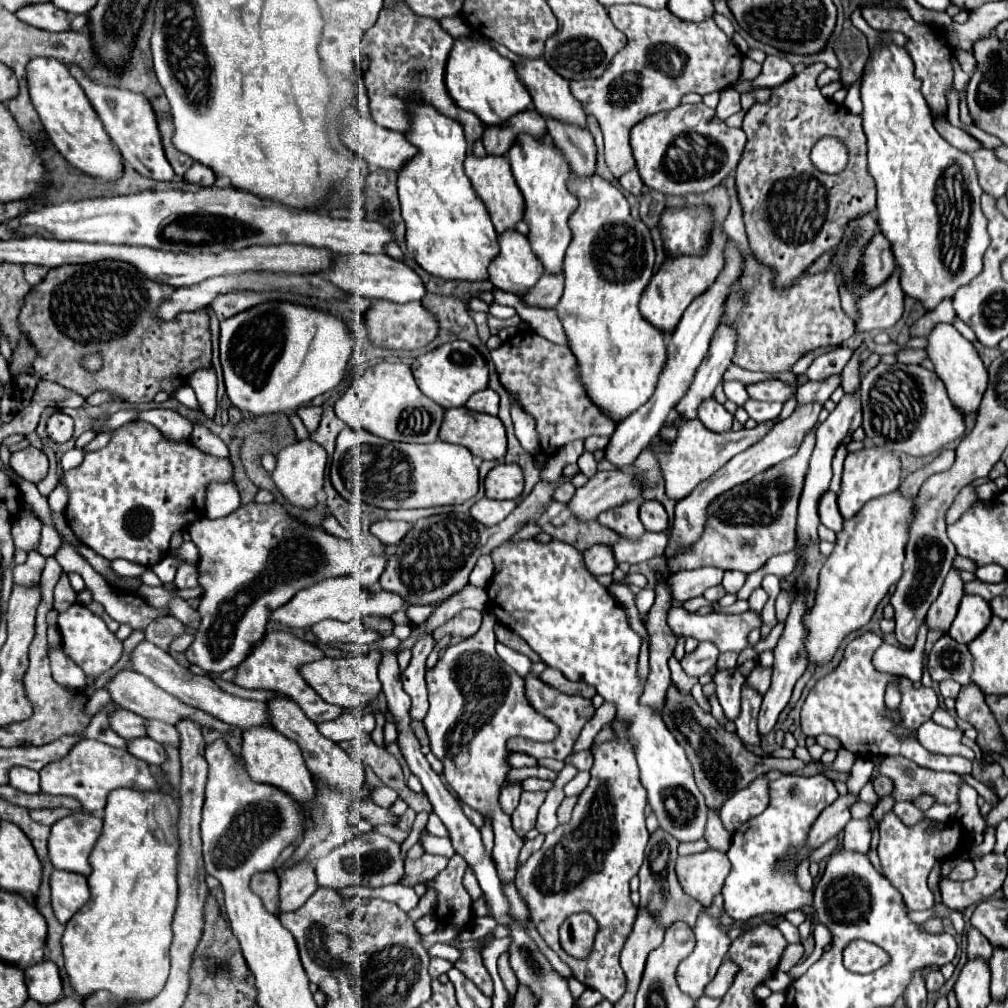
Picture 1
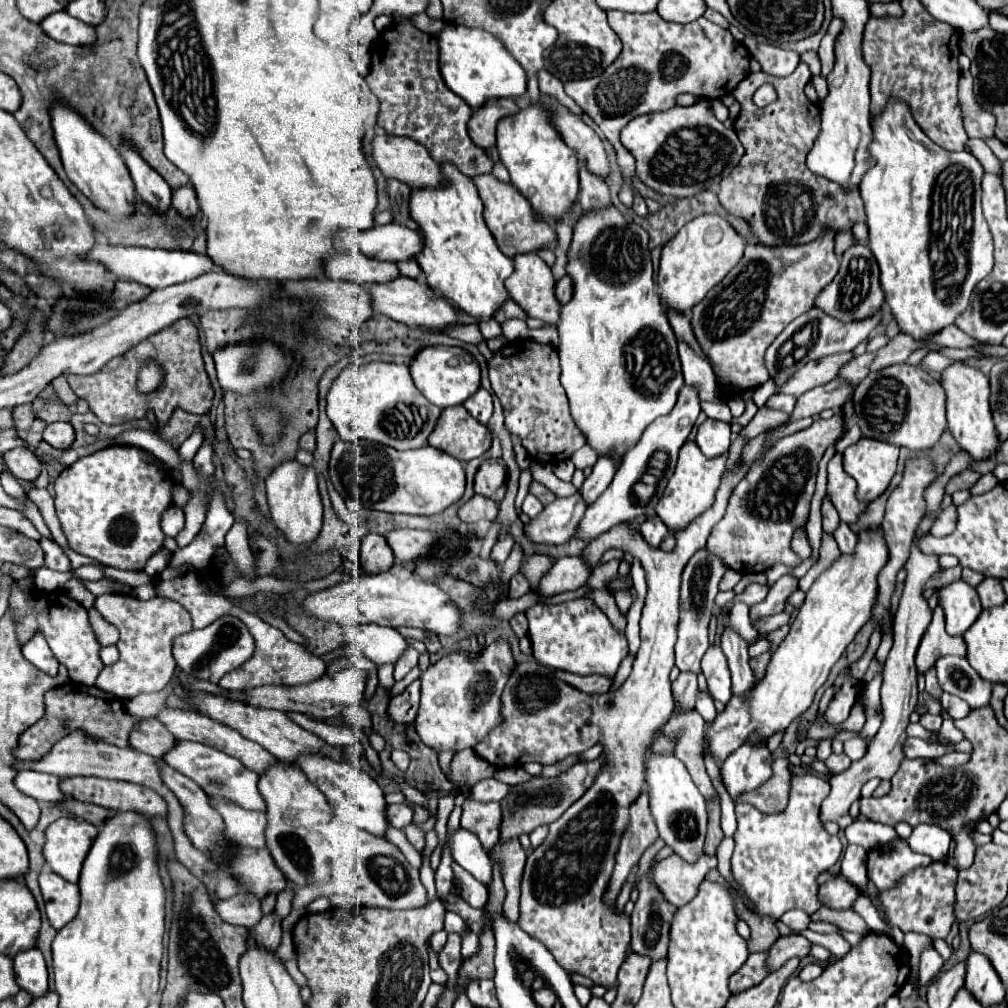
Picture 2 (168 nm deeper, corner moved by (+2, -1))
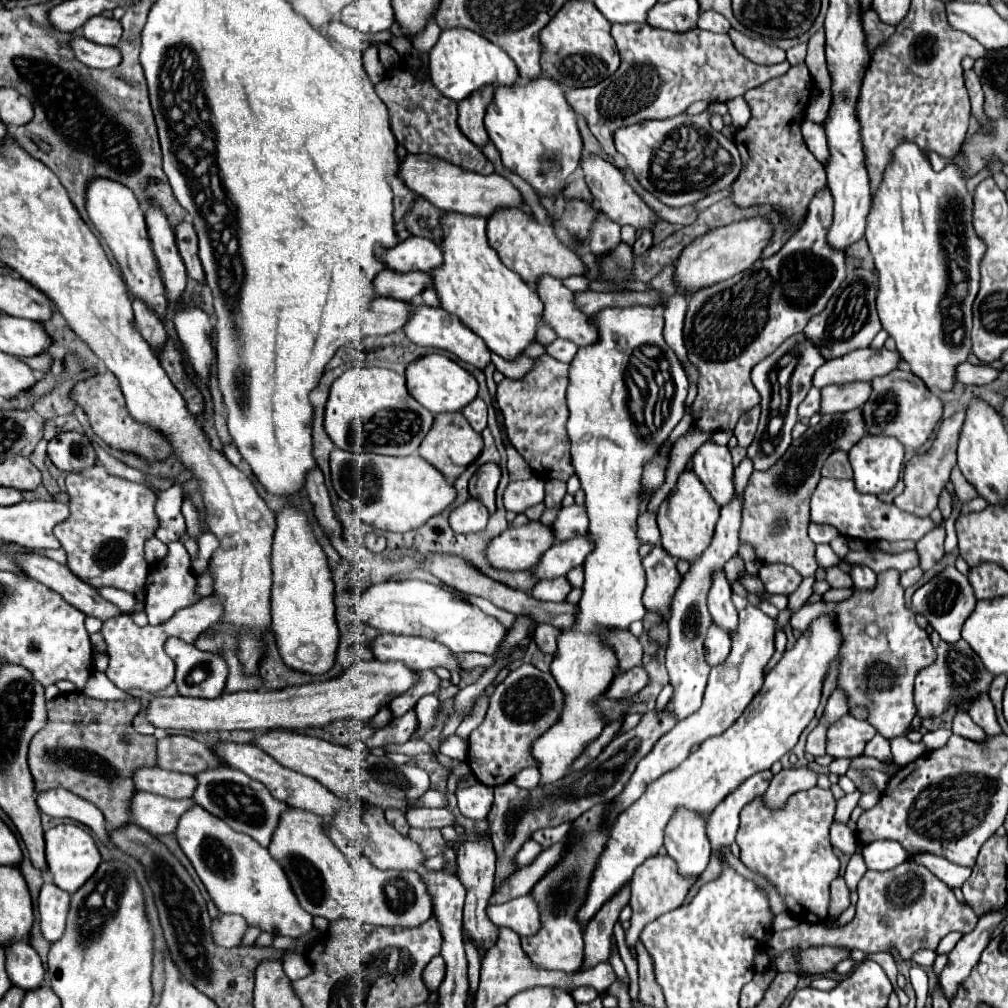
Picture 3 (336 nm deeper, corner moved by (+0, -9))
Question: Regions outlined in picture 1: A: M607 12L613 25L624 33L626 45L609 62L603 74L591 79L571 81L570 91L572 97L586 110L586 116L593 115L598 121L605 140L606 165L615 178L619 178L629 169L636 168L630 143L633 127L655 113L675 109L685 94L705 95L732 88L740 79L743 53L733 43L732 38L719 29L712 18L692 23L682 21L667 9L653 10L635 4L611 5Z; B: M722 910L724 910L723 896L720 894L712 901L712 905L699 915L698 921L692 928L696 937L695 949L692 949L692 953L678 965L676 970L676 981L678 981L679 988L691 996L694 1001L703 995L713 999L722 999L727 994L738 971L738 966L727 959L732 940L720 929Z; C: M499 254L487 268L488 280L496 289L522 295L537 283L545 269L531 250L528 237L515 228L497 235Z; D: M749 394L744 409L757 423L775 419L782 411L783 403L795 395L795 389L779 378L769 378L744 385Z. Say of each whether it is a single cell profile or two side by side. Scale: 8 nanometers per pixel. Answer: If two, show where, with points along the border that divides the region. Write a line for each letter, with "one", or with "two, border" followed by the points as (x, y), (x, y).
A: one
B: two, border (726, 959), (718, 966), (714, 976), (706, 984), (704, 994)
C: one
D: two, border (749, 398), (777, 401), (782, 404)

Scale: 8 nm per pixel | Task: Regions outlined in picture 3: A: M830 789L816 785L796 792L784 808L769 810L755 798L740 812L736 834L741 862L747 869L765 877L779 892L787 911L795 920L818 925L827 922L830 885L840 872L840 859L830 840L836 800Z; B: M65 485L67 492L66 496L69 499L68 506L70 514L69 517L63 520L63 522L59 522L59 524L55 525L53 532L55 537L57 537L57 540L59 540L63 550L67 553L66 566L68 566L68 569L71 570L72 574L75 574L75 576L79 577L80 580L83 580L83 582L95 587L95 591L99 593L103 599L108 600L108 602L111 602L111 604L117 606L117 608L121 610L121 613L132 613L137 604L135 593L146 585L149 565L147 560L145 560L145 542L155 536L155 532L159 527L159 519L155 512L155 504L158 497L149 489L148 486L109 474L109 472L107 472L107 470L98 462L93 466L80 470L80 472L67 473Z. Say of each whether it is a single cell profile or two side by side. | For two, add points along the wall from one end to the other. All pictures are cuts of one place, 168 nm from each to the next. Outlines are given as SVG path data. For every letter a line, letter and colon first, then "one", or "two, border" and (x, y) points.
A: one
B: two, border (95, 587), (110, 585), (125, 589), (134, 594)

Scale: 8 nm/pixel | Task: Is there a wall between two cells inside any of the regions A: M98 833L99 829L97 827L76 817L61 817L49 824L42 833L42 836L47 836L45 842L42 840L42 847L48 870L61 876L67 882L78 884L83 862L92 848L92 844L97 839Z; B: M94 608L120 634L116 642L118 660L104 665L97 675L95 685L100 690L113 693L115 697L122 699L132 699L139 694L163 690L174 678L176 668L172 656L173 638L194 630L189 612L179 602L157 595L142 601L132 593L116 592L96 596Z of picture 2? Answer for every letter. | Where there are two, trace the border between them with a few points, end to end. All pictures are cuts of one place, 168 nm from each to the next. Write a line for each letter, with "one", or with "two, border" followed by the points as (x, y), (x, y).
A: one
B: one

